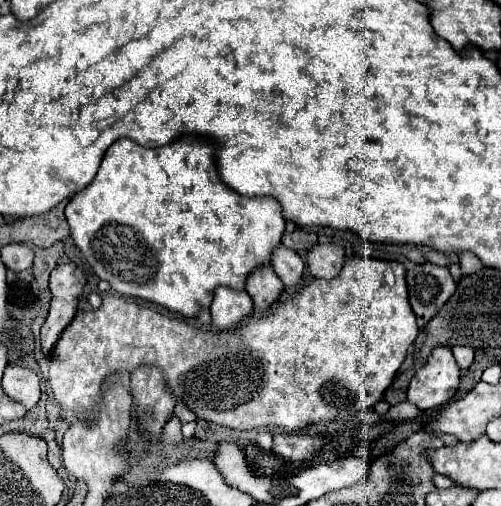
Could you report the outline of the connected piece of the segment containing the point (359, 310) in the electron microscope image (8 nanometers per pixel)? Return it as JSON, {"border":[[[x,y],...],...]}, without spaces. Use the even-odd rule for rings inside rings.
{"border":[[[356,257],[346,259],[340,277],[332,281],[314,279],[270,315],[254,319],[234,331],[212,333],[196,329],[136,301],[128,301],[122,295],[108,293],[98,309],[78,311],[74,321],[60,335],[58,345],[50,353],[48,381],[60,407],[82,413],[94,409],[100,399],[100,385],[108,375],[122,371],[132,373],[142,365],[150,365],[162,371],[168,391],[192,409],[198,419],[236,431],[258,427],[298,431],[312,423],[340,421],[344,413],[352,415],[380,401],[404,363],[418,331],[414,311],[406,297],[404,265]]]}

